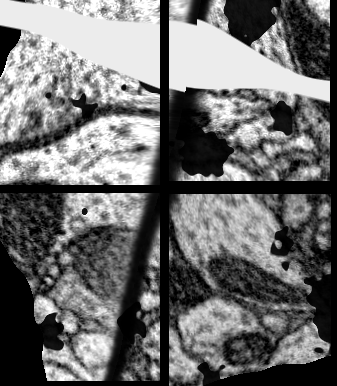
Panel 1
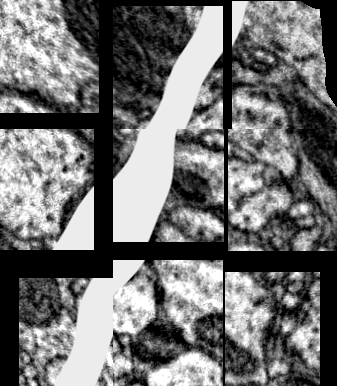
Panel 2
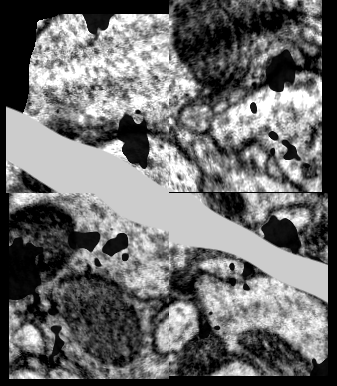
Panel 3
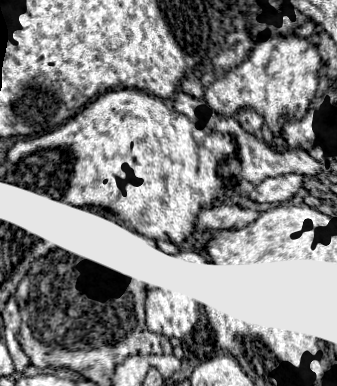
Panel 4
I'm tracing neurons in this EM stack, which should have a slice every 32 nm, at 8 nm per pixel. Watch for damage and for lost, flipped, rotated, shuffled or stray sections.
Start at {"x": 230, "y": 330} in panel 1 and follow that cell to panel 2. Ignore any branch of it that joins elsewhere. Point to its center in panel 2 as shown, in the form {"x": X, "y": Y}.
{"x": 189, "y": 384}

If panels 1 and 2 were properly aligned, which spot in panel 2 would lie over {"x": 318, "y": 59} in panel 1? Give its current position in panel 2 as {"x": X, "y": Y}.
{"x": 315, "y": 132}

